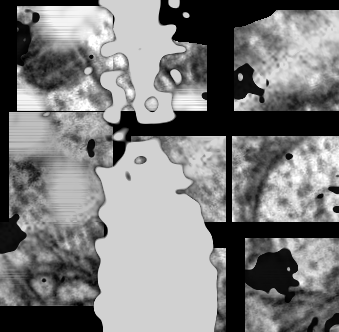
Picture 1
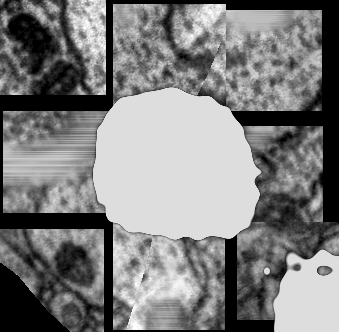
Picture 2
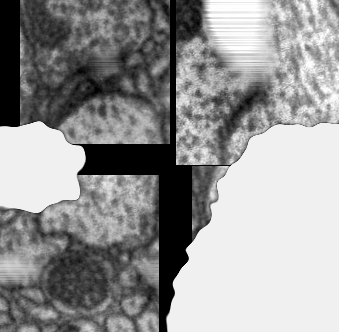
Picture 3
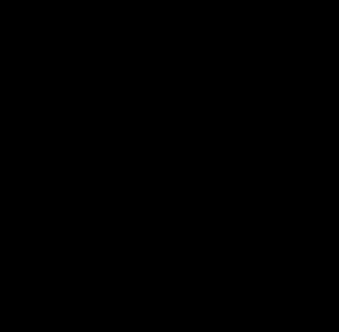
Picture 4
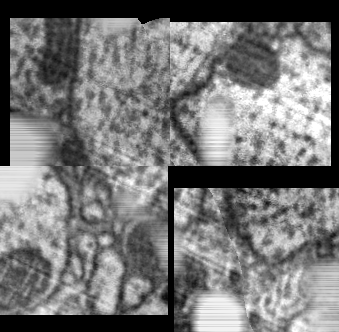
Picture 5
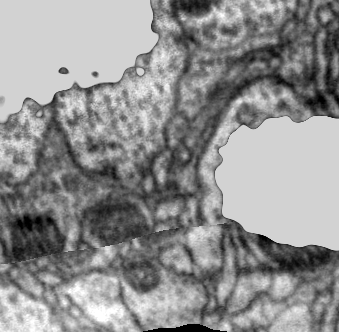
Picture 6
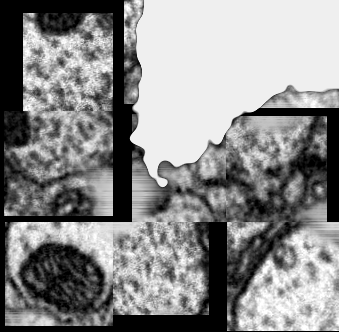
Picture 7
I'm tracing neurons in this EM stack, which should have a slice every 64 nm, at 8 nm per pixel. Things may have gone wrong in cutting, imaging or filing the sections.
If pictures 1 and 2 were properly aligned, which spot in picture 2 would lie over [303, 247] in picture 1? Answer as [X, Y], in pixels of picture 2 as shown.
[160, 265]

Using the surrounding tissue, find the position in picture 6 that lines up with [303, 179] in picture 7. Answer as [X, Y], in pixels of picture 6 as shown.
[168, 149]

